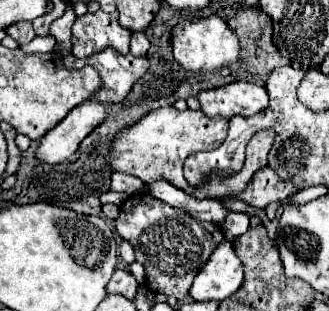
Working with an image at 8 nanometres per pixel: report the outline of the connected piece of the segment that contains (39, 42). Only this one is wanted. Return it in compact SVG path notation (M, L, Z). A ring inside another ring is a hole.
M50 35L34 37L30 43L20 45L20 49L24 53L50 53L54 49L54 37L50 37Z

